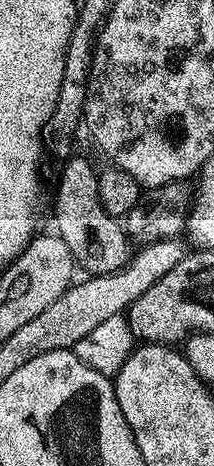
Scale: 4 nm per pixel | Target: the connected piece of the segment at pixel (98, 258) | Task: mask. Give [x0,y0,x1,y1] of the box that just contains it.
[55,155,129,275]

